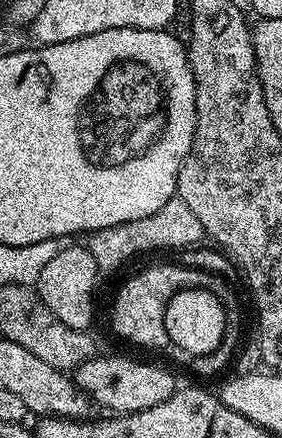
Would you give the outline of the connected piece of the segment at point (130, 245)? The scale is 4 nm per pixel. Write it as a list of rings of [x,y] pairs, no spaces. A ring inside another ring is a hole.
[[[174,196],[167,200],[167,204],[163,204],[163,208],[159,208],[159,212],[151,212],[151,216],[92,231],[90,238],[93,239],[87,242],[87,248],[91,256],[95,256],[98,271],[105,275],[127,265],[132,258],[137,258],[140,254],[149,254],[152,250],[181,252],[186,248],[196,247],[205,237],[205,229],[203,224],[199,224],[199,216],[195,216],[195,212],[187,208],[184,200]]]

